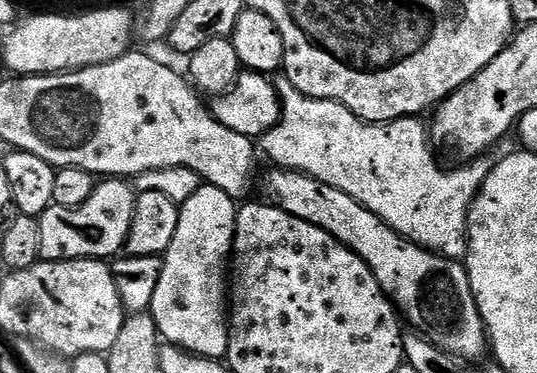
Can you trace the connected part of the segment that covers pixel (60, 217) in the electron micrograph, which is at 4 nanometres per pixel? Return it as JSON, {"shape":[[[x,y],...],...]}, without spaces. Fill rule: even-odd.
{"shape":[[[107,178],[96,183],[93,194],[89,194],[89,202],[81,202],[81,206],[57,206],[52,204],[41,215],[38,222],[41,226],[41,257],[49,260],[102,260],[115,258],[124,251],[129,230],[133,226],[133,214],[135,213],[135,201],[137,192],[130,188],[128,181],[123,178]]]}

